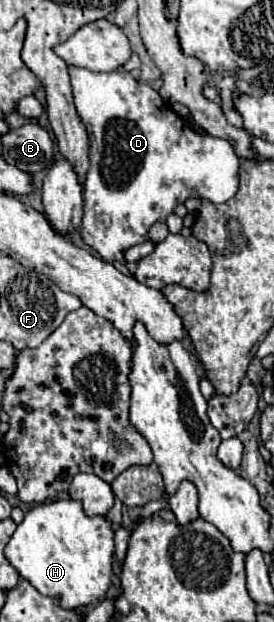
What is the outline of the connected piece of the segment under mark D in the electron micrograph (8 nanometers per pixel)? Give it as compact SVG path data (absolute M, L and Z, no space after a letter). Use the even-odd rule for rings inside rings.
M69 66L69 76L77 116L81 116L89 134L91 158L91 168L83 186L85 214L81 236L101 254L101 258L107 262L123 260L123 254L131 246L149 240L149 228L155 222L165 222L167 216L173 214L175 206L183 204L187 198L205 198L213 204L223 204L235 196L239 188L241 158L227 140L213 138L209 134L203 136L191 130L151 86L133 80L125 70L97 74Z

